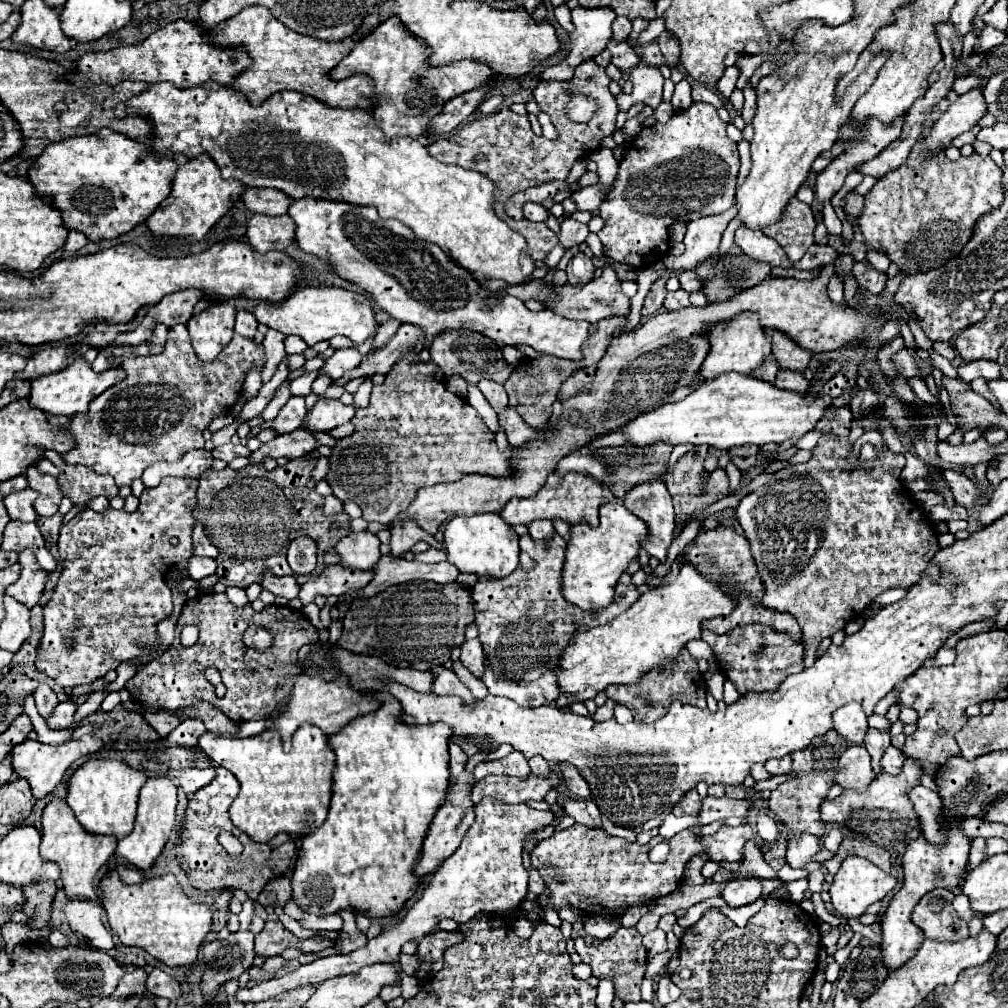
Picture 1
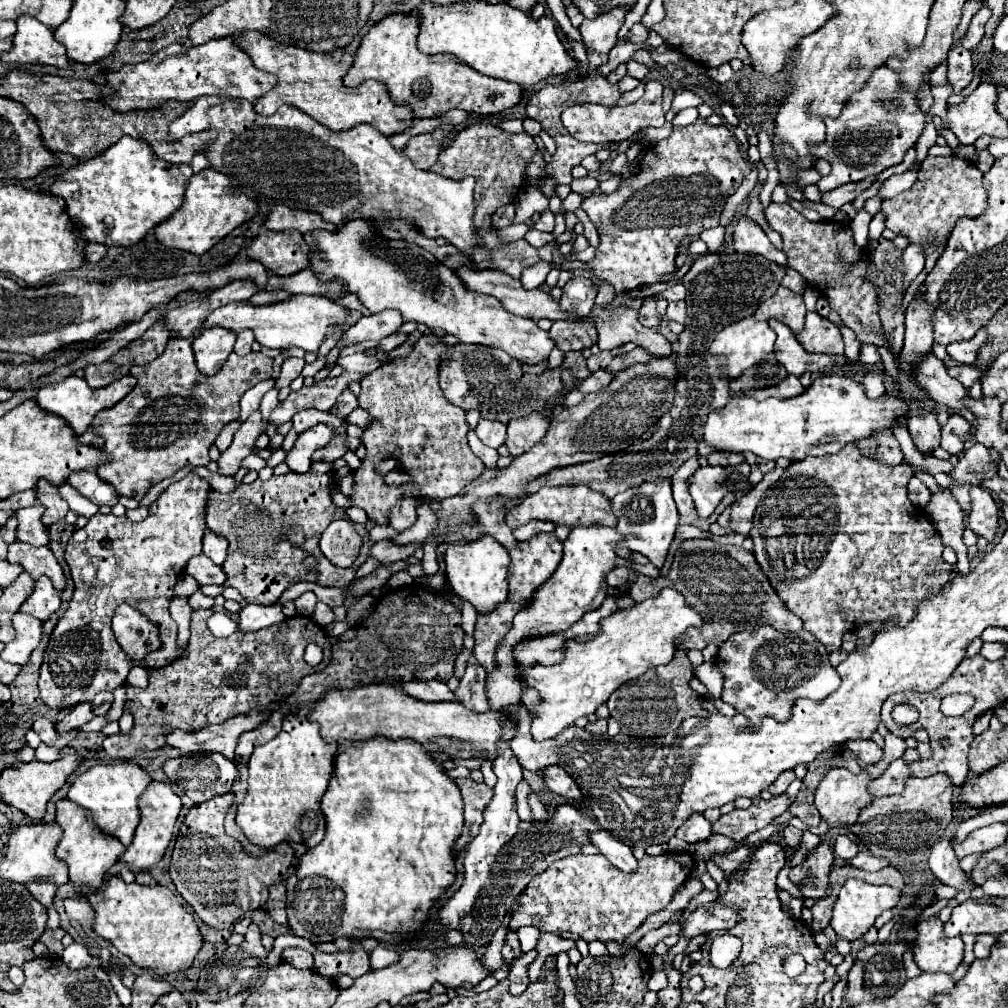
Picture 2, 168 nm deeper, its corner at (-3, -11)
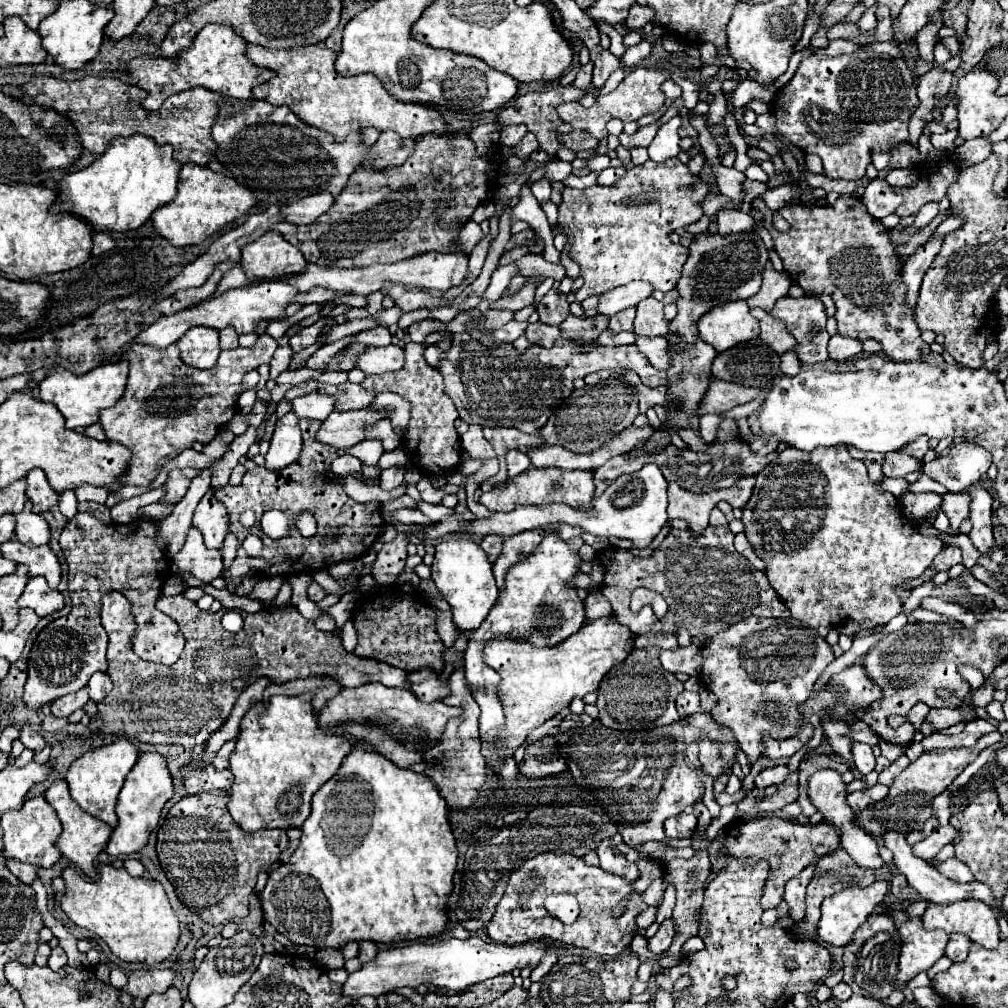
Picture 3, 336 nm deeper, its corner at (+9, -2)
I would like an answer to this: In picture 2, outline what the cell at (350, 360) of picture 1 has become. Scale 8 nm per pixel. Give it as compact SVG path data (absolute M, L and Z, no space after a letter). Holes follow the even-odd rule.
M354 353L354 355L348 355L348 357L340 357L338 359L338 365L344 369L344 371L364 371L366 373L372 373L376 367L382 367L386 361L390 359L378 359L376 355L366 355L366 353Z

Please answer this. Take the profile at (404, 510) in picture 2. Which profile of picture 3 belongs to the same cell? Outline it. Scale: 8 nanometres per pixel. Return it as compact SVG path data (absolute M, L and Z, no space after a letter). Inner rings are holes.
M392 466L380 474L380 488L382 490L394 490L404 482L404 470L402 466Z

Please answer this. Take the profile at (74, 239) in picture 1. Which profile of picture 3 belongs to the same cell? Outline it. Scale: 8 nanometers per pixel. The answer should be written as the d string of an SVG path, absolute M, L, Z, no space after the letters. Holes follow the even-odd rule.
M94 232L92 234L92 254L102 254L110 248L114 248L114 240L106 232Z

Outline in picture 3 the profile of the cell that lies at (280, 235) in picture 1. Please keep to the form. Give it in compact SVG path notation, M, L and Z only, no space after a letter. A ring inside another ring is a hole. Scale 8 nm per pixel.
M270 230L242 248L240 266L244 266L252 278L276 280L288 274L296 274L296 270L306 266L306 260L300 250L282 238L282 234Z

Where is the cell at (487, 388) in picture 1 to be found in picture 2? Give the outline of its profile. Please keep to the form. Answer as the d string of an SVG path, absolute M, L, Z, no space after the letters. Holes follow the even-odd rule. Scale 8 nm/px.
M480 419L480 423L476 425L476 435L478 439L488 445L488 447L494 447L498 449L500 445L504 445L504 439L506 439L506 425L500 423L500 421L488 421L488 419Z

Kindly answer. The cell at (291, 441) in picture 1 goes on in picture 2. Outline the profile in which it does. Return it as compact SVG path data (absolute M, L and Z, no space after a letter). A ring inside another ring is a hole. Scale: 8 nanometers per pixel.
M346 423L340 425L336 429L336 439L332 439L332 443L328 443L328 447L322 447L318 451L314 451L312 461L336 461L340 457L344 457L344 453L348 451L348 443L346 443Z

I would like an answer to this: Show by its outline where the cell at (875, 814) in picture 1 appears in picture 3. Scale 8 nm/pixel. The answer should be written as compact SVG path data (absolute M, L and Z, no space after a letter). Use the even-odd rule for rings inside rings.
M996 730L996 732L990 732L986 736L982 736L972 748L954 748L954 750L932 750L932 752L924 752L916 762L908 764L892 782L890 786L890 792L884 800L880 802L872 802L870 806L866 806L864 810L860 810L856 814L856 824L870 836L874 838L882 838L886 832L894 830L894 832L900 832L900 834L910 834L914 832L918 826L922 826L920 822L916 822L914 818L920 816L920 818L928 818L932 816L932 800L934 796L938 796L942 790L946 790L952 780L972 762L976 760L976 756L992 746L994 742L1000 742L1004 740L1004 736Z

